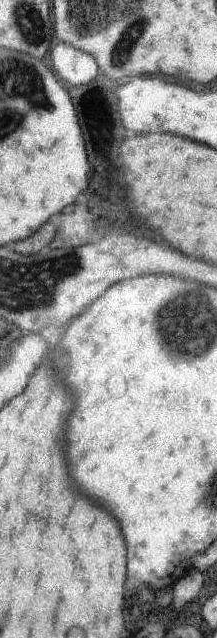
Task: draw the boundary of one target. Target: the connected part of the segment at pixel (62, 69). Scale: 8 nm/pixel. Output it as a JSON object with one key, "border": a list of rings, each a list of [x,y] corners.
{"border":[[[54,42],[49,50],[52,67],[70,85],[86,85],[100,72],[98,64],[90,55],[71,45]]]}

